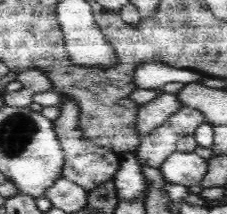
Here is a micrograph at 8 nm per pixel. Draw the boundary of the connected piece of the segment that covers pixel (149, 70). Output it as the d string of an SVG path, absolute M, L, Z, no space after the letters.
M144 61L134 71L133 76L137 88L146 90L160 89L169 82L191 83L198 82L200 75L192 69L181 69L162 63L162 61Z

